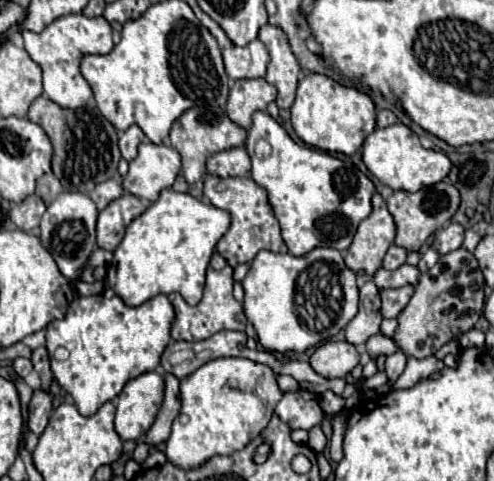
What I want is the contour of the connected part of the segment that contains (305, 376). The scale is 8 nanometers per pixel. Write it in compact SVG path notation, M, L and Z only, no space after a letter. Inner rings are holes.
M259 351L257 355L259 355L259 357L257 357L259 361L265 361L265 355L267 355L267 357L269 357L269 363L273 365L273 371L275 371L275 373L285 373L285 375L295 377L297 383L299 383L303 389L307 389L307 391L311 391L311 393L315 393L315 395L321 395L321 393L325 393L327 389L335 391L337 395L343 393L343 387L345 387L345 381L343 381L343 379L331 379L331 381L327 381L325 377L317 375L317 373L311 369L309 363L303 363L303 361L279 363L279 361L277 361L271 353L267 353L267 351Z

